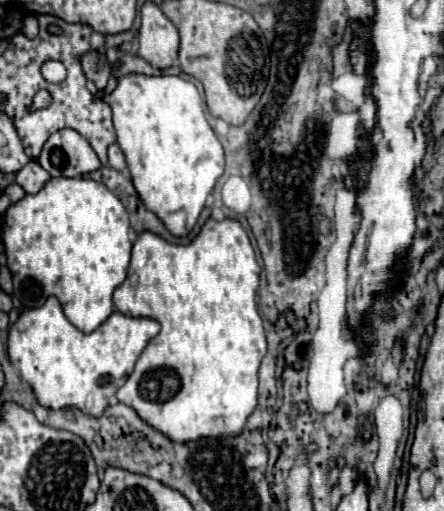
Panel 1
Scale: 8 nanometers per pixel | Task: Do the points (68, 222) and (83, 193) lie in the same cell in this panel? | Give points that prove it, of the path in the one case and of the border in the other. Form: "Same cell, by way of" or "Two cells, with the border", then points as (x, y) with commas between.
Same cell, by way of (61, 215)

